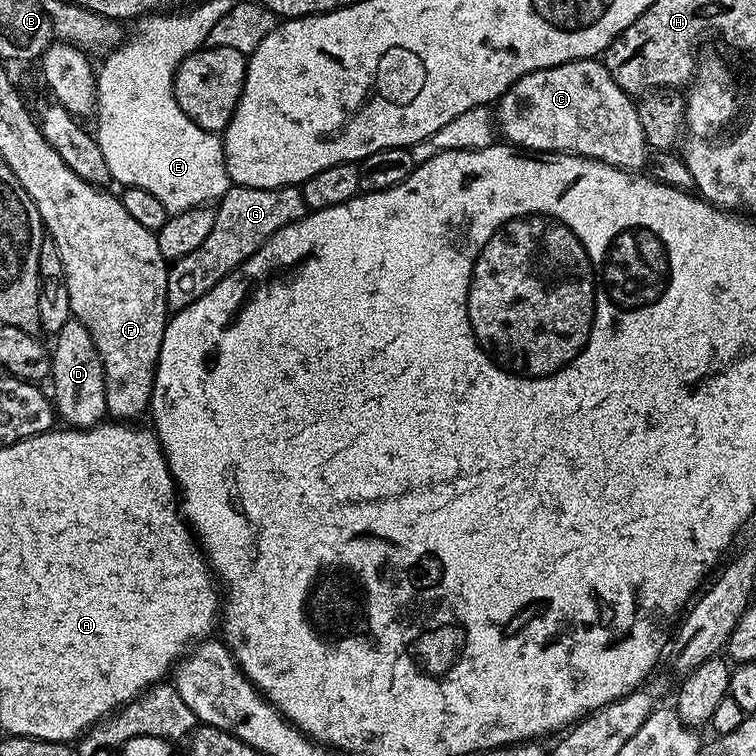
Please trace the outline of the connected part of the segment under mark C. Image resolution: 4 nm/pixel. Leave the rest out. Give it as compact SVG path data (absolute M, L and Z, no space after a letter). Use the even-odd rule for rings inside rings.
M599 59L571 60L553 68L534 70L506 89L494 108L494 120L505 141L533 154L538 152L567 152L569 156L585 156L606 162L615 168L640 170L649 163L648 139L642 130L633 97L621 90L618 82Z

